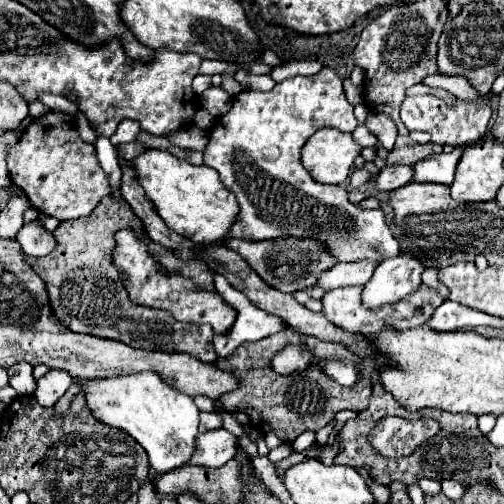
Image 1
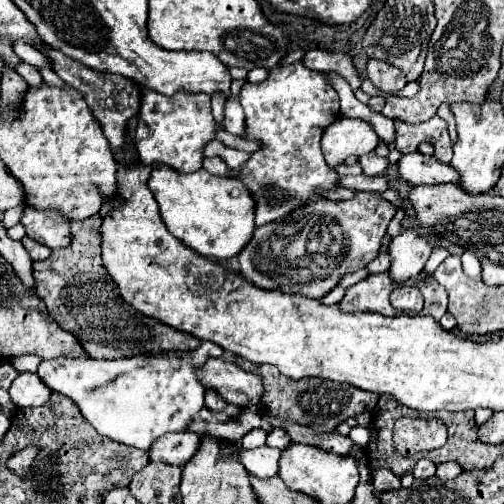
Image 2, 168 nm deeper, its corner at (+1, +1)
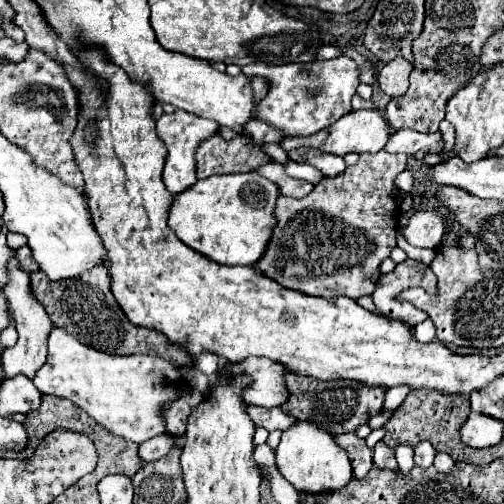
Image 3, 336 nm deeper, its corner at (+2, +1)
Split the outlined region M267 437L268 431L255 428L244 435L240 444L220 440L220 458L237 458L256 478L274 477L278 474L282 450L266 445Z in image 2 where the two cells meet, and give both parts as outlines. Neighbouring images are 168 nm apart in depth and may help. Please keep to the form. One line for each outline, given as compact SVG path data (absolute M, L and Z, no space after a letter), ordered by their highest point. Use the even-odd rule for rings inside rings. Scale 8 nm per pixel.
M255 428L247 432L242 440L240 440L240 445L244 449L255 449L266 444L266 439L268 437L268 431L264 431L261 428Z
M220 440L220 458L237 458L245 470L256 478L267 479L278 474L282 450L263 445L244 449L240 444Z

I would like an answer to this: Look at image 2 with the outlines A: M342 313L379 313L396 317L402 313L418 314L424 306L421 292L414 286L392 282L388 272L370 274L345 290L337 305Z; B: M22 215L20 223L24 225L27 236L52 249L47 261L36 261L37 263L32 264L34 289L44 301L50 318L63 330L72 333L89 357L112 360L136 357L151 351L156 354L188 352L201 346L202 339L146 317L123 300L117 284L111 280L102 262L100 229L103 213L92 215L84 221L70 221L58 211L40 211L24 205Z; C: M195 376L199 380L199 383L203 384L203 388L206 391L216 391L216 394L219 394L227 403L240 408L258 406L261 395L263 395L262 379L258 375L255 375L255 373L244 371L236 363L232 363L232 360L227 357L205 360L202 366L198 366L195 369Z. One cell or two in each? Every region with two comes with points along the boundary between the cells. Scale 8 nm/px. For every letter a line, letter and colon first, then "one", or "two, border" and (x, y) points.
A: two, border (398, 286), (390, 293), (389, 301), (395, 308), (403, 312)
B: two, border (70, 221), (68, 223), (70, 240), (65, 246), (52, 250)
C: one

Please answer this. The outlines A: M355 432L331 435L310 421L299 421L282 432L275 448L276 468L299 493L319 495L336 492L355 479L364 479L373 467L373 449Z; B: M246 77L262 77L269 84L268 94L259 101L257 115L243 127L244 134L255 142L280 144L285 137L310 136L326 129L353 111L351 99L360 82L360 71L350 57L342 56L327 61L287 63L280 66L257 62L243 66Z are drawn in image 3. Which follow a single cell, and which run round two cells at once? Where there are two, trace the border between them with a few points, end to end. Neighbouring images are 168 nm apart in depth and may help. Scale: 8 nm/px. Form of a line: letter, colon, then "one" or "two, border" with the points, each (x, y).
A: two, border (335, 436), (334, 441), (347, 455), (353, 477)
B: two, border (256, 118), (275, 126), (287, 136)

